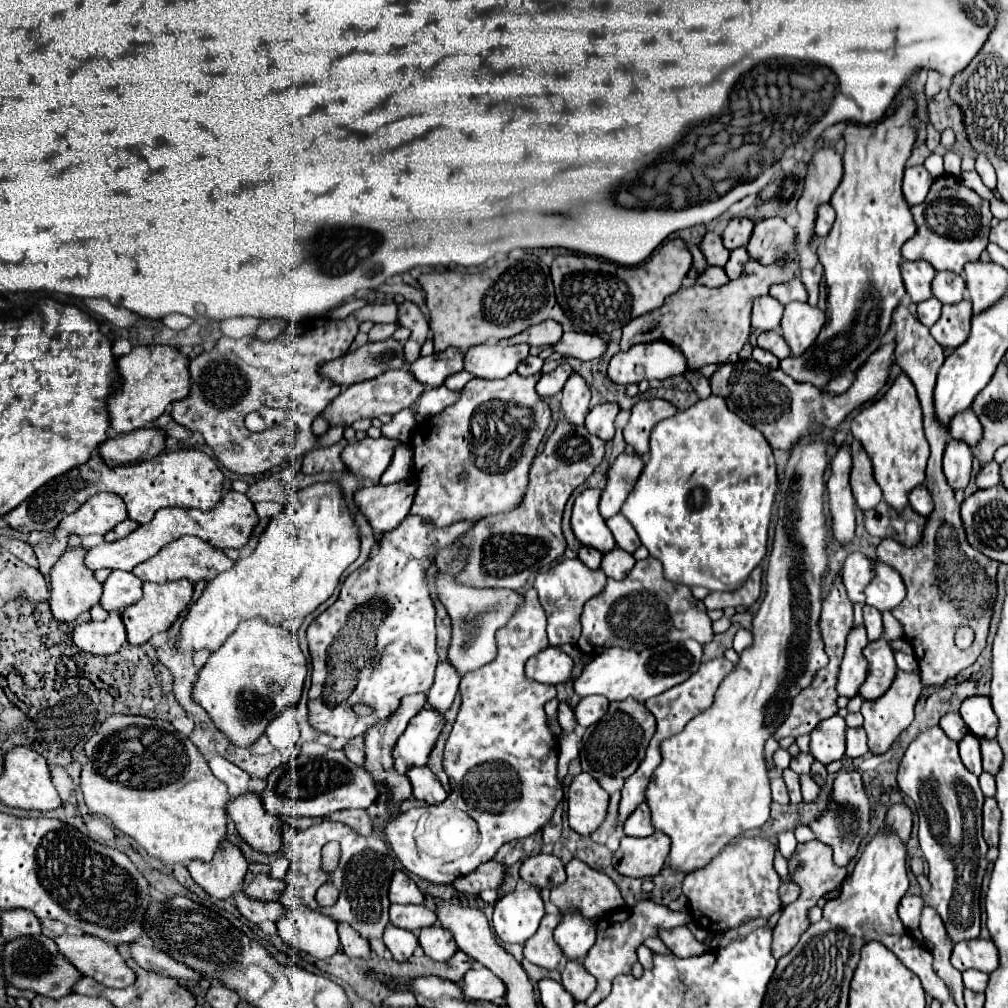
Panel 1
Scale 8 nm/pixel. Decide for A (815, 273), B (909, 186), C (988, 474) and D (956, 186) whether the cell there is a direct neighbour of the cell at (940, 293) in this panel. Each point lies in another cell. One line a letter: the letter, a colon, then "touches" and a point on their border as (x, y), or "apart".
A: apart
B: apart
C: apart
D: touches (950, 271)

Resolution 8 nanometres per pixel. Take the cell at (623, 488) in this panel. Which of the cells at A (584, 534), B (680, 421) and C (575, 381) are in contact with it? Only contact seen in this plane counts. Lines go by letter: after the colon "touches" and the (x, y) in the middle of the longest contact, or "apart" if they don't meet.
A: touches (598, 506)
B: touches (633, 487)
C: apart

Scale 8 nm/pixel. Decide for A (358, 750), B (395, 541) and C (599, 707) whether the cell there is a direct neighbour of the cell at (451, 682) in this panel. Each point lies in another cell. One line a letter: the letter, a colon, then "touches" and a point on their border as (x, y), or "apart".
A: apart
B: touches (433, 677)
C: apart

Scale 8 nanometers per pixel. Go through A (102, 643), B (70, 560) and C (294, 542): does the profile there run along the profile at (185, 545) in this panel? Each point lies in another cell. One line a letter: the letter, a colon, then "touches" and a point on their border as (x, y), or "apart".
A: apart
B: apart
C: touches (221, 571)

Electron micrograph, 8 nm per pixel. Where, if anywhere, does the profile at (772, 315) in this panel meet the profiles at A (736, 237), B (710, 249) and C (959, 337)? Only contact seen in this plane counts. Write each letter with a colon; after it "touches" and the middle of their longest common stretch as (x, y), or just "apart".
A: apart
B: apart
C: apart

